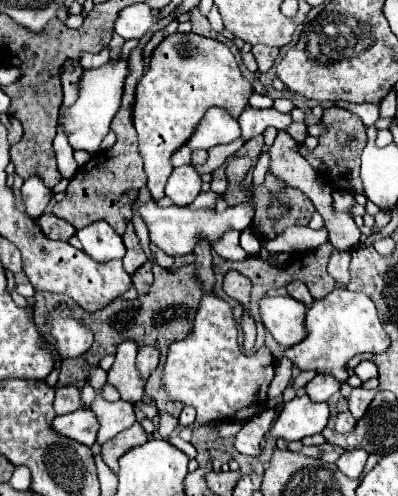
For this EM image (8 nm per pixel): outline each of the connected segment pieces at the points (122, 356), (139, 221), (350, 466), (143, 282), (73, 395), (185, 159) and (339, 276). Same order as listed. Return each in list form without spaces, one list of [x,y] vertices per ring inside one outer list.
[[[124,340],[116,350],[116,360],[108,370],[108,382],[116,386],[122,400],[136,402],[142,396],[142,380],[134,368],[138,344],[134,340]]]
[[[133,212],[132,224],[135,228],[136,234],[140,240],[140,244],[141,244],[145,254],[147,255],[147,257],[150,261],[153,261],[154,257],[149,248],[151,242],[150,242],[150,238],[149,238],[148,229],[146,227],[146,224],[144,223],[143,219],[136,212]]]
[[[344,452],[344,454],[336,460],[336,466],[340,468],[342,474],[346,474],[346,476],[352,478],[352,480],[356,480],[356,478],[360,478],[362,472],[364,472],[366,458],[368,458],[366,452]]]
[[[146,262],[142,264],[136,274],[132,276],[132,282],[134,282],[134,288],[138,290],[138,294],[146,294],[150,284],[152,284],[152,262]]]
[[[56,386],[54,410],[58,414],[68,414],[80,408],[80,390],[76,386]]]
[[[182,146],[180,150],[176,150],[176,152],[172,154],[172,164],[174,164],[174,166],[190,164],[190,160],[192,160],[192,150],[190,150],[188,146]]]
[[[336,250],[328,262],[328,274],[334,278],[334,282],[340,282],[344,286],[348,286],[350,280],[350,272],[348,272],[348,264],[350,264],[350,252],[342,252]]]

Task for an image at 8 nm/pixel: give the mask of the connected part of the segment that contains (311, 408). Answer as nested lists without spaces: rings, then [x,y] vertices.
[[[296,396],[284,404],[284,410],[268,434],[272,440],[302,440],[320,434],[326,428],[328,418],[330,408],[326,402],[312,402],[308,396]]]

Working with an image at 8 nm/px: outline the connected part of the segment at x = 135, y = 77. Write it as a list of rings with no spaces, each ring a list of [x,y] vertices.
[[[136,46],[128,58],[128,76],[124,80],[124,94],[122,94],[122,106],[116,118],[112,120],[112,132],[118,136],[116,144],[110,150],[102,150],[96,156],[90,158],[88,164],[78,168],[76,176],[70,180],[66,188],[66,196],[62,202],[56,202],[54,214],[58,218],[68,220],[76,230],[96,222],[96,220],[106,220],[112,228],[122,236],[126,230],[128,220],[120,214],[120,200],[126,192],[130,190],[140,190],[142,186],[148,184],[144,168],[142,168],[142,158],[138,152],[138,134],[132,124],[132,106],[134,106],[134,90],[136,84],[140,82],[144,74],[144,64],[142,64],[142,46]]]

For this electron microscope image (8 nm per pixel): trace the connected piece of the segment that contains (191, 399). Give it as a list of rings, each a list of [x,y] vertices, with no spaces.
[[[200,244],[194,250],[194,254],[196,254],[196,262],[194,262],[196,274],[202,284],[202,300],[200,300],[190,334],[180,342],[172,342],[168,348],[168,356],[162,366],[162,388],[174,402],[196,408],[196,424],[200,424],[200,426],[206,426],[210,422],[248,422],[250,418],[258,416],[260,412],[264,412],[268,408],[266,392],[268,392],[268,386],[276,372],[276,358],[272,356],[268,346],[258,348],[258,352],[254,352],[250,356],[238,348],[238,338],[236,338],[238,324],[234,320],[232,308],[226,300],[218,298],[214,292],[216,276],[214,276],[214,264],[212,264],[208,244]]]

